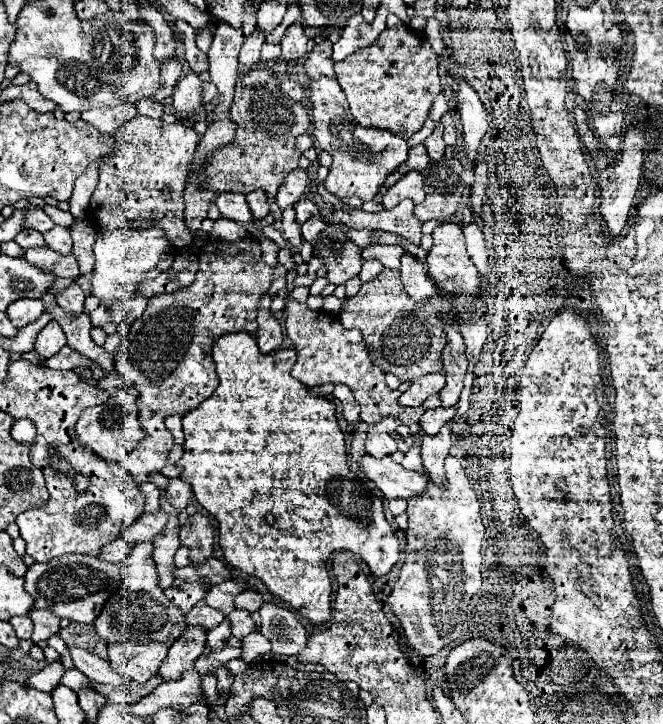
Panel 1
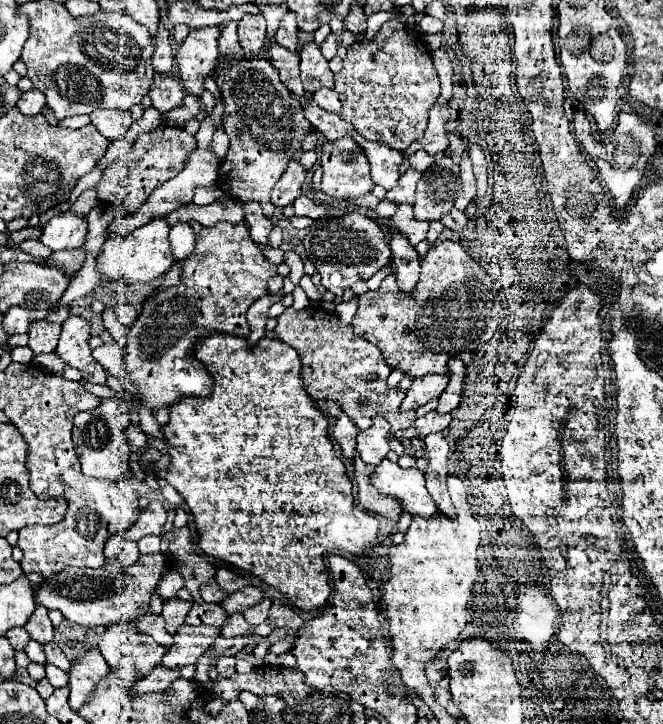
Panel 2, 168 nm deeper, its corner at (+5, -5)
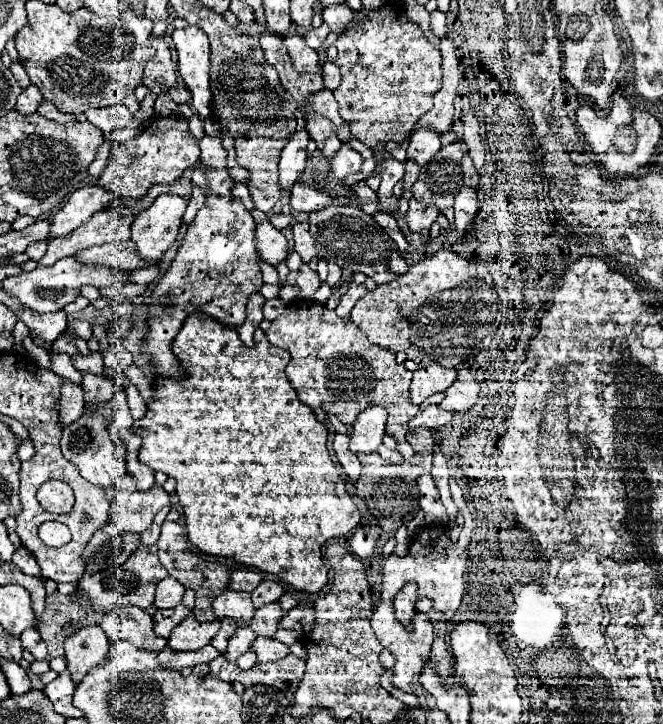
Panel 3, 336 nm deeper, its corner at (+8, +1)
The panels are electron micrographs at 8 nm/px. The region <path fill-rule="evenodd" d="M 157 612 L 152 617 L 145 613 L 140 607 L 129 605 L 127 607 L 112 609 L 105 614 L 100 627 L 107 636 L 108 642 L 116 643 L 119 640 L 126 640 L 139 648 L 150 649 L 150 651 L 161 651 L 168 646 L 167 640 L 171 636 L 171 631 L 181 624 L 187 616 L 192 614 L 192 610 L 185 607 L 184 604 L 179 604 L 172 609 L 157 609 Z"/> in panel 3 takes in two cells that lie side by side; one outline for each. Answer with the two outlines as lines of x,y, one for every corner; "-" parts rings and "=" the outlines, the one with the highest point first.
179,604
172,609
157,609
157,612
152,617
153,630
158,637
169,640
171,631
181,624
187,616
192,614
192,610
185,607
184,604
=
133,605
106,612
100,627
110,644
126,640
139,648
159,652
168,646
168,639
158,637
153,630
152,616

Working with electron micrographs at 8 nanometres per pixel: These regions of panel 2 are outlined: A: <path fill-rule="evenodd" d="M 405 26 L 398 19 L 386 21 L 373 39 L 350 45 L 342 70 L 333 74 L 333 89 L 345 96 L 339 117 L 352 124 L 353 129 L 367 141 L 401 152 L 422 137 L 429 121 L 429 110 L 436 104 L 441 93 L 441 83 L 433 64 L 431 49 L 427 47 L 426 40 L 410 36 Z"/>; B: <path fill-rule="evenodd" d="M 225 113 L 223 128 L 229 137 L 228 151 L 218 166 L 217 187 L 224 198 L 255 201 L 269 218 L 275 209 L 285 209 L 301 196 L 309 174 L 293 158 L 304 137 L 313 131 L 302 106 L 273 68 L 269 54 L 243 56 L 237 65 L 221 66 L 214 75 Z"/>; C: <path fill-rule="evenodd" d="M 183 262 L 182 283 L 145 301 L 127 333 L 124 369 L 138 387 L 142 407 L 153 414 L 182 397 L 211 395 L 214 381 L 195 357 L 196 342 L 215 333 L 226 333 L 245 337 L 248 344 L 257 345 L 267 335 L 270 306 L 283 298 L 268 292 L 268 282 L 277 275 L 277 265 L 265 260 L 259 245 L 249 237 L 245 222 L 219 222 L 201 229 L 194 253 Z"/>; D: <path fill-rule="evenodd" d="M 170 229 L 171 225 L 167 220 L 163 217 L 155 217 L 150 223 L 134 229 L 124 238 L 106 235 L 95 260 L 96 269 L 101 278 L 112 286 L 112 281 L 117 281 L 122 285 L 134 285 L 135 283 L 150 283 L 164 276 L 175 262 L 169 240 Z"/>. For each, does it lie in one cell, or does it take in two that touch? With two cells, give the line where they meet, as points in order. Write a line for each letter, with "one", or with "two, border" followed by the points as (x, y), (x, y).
A: one
B: two, border (292, 157), (270, 192), (270, 200), (276, 207)
C: two, border (268, 293), (260, 296), (245, 312), (249, 328), (247, 337)
D: one

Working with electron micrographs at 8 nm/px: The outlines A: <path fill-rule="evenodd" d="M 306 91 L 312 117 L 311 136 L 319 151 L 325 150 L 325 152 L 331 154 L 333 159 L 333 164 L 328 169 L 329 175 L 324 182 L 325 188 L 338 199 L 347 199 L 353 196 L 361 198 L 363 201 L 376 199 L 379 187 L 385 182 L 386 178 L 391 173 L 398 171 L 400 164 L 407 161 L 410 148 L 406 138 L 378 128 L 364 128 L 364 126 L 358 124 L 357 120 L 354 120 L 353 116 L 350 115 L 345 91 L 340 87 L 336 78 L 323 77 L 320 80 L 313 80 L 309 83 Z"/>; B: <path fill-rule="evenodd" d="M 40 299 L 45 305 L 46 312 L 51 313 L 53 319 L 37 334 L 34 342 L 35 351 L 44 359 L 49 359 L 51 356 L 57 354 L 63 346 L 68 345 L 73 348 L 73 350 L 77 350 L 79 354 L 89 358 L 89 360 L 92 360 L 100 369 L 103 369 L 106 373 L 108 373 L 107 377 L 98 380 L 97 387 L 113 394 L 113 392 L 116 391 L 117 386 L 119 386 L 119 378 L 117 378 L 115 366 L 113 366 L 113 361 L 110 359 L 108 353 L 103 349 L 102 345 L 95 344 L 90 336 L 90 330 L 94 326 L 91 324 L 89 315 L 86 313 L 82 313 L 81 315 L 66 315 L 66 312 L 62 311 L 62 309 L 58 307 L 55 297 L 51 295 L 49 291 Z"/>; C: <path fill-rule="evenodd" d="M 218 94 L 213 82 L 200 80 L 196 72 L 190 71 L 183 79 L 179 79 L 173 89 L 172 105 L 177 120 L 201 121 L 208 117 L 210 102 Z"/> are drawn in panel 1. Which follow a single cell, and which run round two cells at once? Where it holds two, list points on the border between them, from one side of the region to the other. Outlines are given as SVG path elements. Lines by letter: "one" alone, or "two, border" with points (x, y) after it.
A: one
B: two, border (52, 321), (56, 321), (61, 326), (66, 344)
C: two, border (204, 82), (201, 85), (200, 97), (201, 101), (207, 106)

